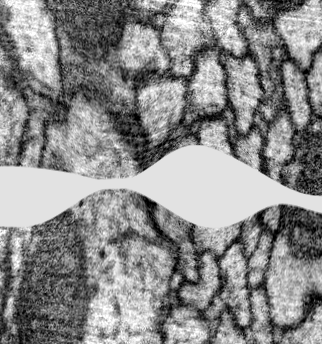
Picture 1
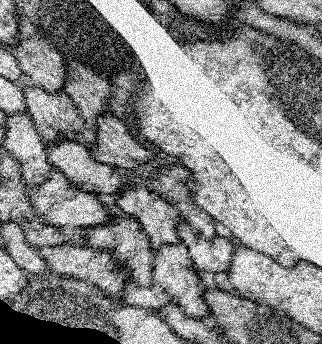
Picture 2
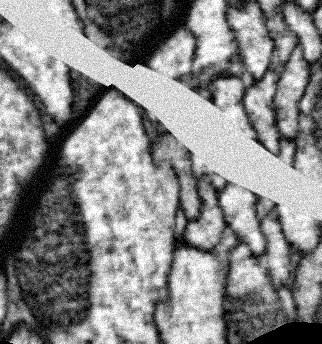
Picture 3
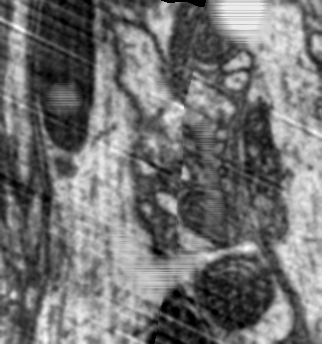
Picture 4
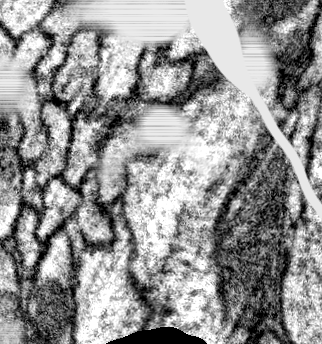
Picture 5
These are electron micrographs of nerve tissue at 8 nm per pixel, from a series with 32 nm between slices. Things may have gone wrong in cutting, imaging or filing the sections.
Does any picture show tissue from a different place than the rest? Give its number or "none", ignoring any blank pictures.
4

